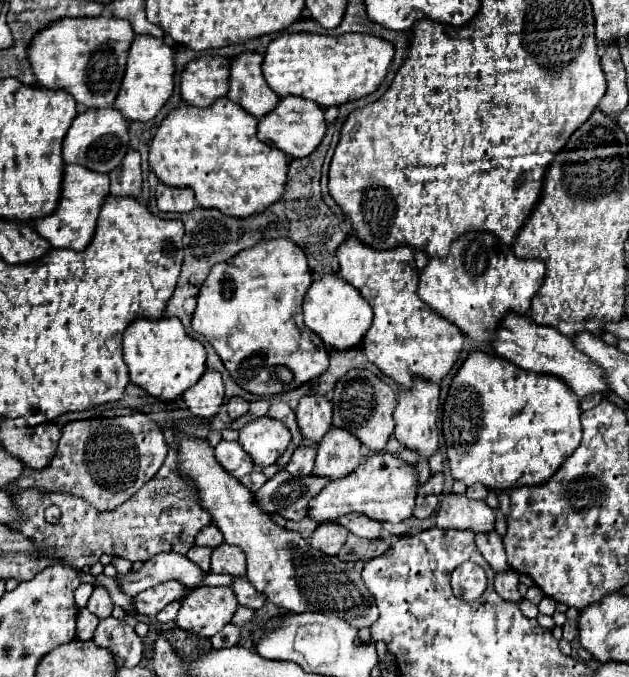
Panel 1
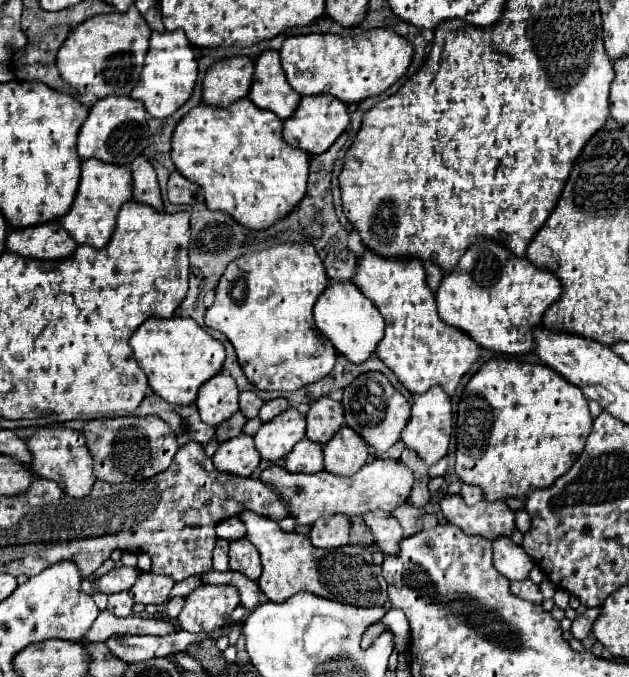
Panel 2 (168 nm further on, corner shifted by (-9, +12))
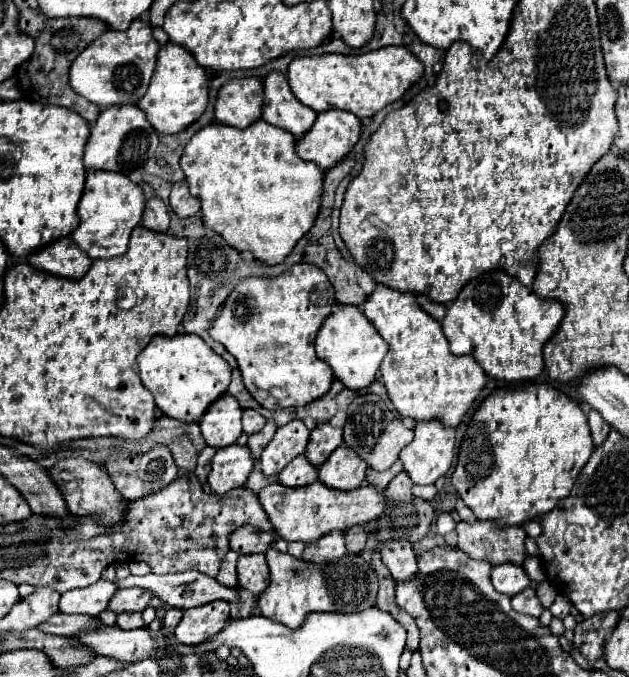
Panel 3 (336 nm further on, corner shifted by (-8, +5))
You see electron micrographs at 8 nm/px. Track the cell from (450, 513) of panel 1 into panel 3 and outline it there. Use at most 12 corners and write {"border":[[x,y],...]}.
{"border":[[493,521],[457,525],[457,547],[471,559],[523,565],[523,527]]}

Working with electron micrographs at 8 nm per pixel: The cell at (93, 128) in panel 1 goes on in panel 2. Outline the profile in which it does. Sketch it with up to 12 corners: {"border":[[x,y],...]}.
{"border":[[92,104],[78,156],[130,166],[148,144],[144,104]]}

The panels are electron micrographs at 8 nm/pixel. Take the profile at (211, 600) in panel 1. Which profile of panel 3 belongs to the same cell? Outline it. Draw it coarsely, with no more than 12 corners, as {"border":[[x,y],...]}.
{"border":[[229,603],[187,609],[175,639],[199,645],[227,621]]}

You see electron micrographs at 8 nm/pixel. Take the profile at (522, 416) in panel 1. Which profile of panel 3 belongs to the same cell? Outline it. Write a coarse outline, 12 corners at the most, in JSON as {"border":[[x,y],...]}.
{"border":[[549,385],[497,389],[451,483],[523,525],[569,495],[595,445]]}

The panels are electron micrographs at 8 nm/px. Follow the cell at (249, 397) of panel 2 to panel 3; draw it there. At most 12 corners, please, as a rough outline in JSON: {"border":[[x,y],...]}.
{"border":[[255,409],[243,411],[243,431],[253,435],[265,427]]}

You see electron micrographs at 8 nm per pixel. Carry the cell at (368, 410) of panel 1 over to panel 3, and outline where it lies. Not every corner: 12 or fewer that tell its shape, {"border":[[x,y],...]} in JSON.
{"border":[[377,395],[347,409],[345,445],[387,471],[413,431]]}

